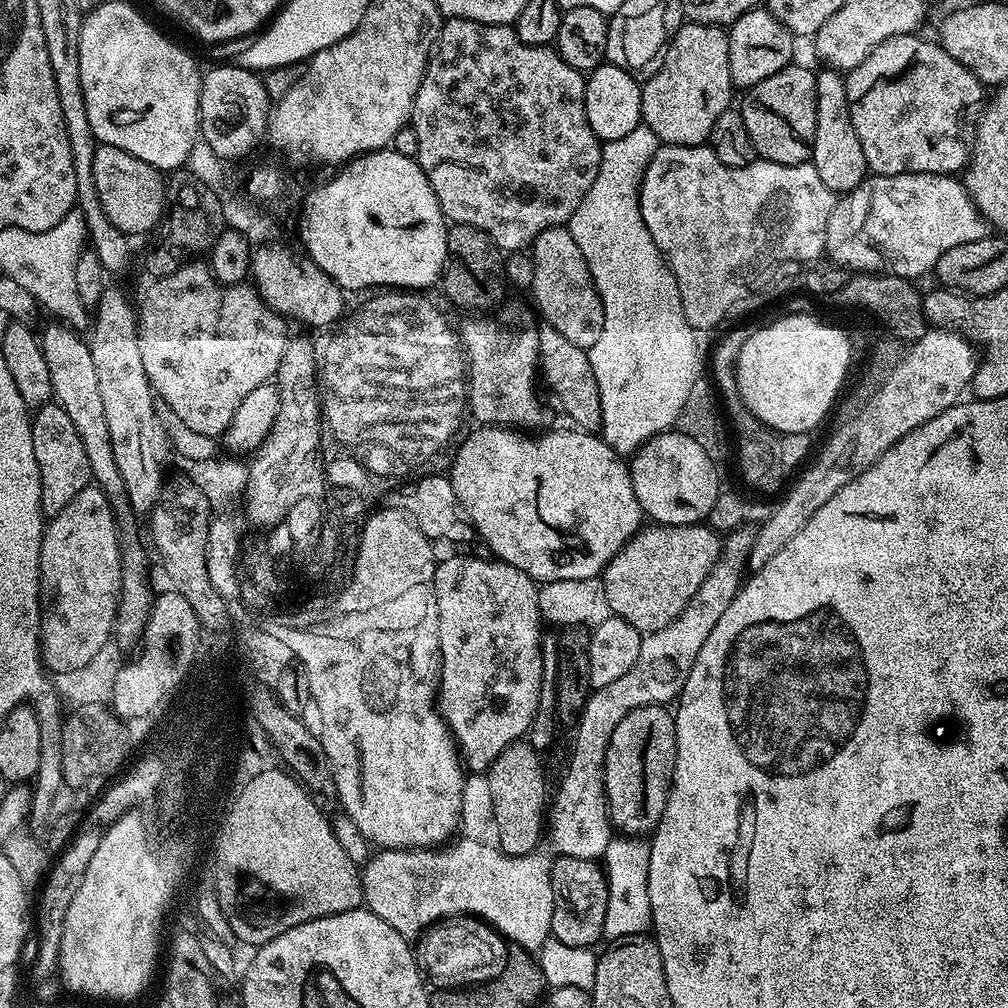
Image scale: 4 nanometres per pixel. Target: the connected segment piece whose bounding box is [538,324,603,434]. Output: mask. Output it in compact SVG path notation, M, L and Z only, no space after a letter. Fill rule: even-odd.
M544 324L539 330L539 356L538 370L543 383L545 380L549 386L549 393L564 400L566 410L578 420L581 431L597 433L603 422L601 394L598 392L597 378L594 377L587 351L568 342L558 330Z

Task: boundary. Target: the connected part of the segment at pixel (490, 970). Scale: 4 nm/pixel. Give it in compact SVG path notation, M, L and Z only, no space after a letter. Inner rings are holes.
M461 914L459 916L446 916L442 920L431 924L425 928L422 935L415 941L414 955L416 966L429 981L436 983L437 989L450 988L453 990L463 990L469 986L477 984L487 984L489 980L498 978L508 961L509 945L505 937L501 936L495 928L486 920L471 914Z

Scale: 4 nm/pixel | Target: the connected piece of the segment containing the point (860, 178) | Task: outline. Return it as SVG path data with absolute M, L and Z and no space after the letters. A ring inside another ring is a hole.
M836 70L821 71L816 77L816 129L810 161L818 170L818 178L826 182L831 192L853 192L869 175L866 154L862 154L862 142L850 122L850 110L844 89L845 77Z

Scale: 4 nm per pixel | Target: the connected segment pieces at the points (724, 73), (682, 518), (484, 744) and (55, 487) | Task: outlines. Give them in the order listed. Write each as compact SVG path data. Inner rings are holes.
M684 22L668 41L658 74L643 81L640 89L642 122L654 130L661 145L681 144L694 148L707 141L714 122L718 122L718 114L729 111L732 92L727 31L714 24Z
M667 430L650 437L630 460L632 485L634 494L640 503L641 513L647 519L649 516L652 519L649 521L655 522L657 525L699 524L707 521L710 510L722 491L720 476L716 470L718 470L718 464L707 457L705 451L694 442L693 438L688 438L686 434L675 430Z
M452 556L449 560L441 559L437 563L436 573L434 574L436 609L440 619L440 690L438 704L459 751L462 753L463 763L466 765L467 771L472 774L487 773L489 766L498 758L498 754L502 754L502 750L506 750L506 746L517 743L523 737L520 735L527 728L533 727L540 711L540 687L543 678L543 647L542 642L540 642L542 621L538 604L539 587L537 581L531 580L522 570L518 570L509 564L503 564L501 560L487 559L471 560L468 556Z
M49 402L35 413L32 420L32 437L34 438L34 462L38 462L40 477L40 511L48 508L48 513L58 514L56 508L65 504L64 500L71 502L78 494L82 494L87 484L93 483L90 458L86 458L86 449L82 446L82 438L78 430L74 430L74 422L70 422L70 414L62 410L59 404Z

